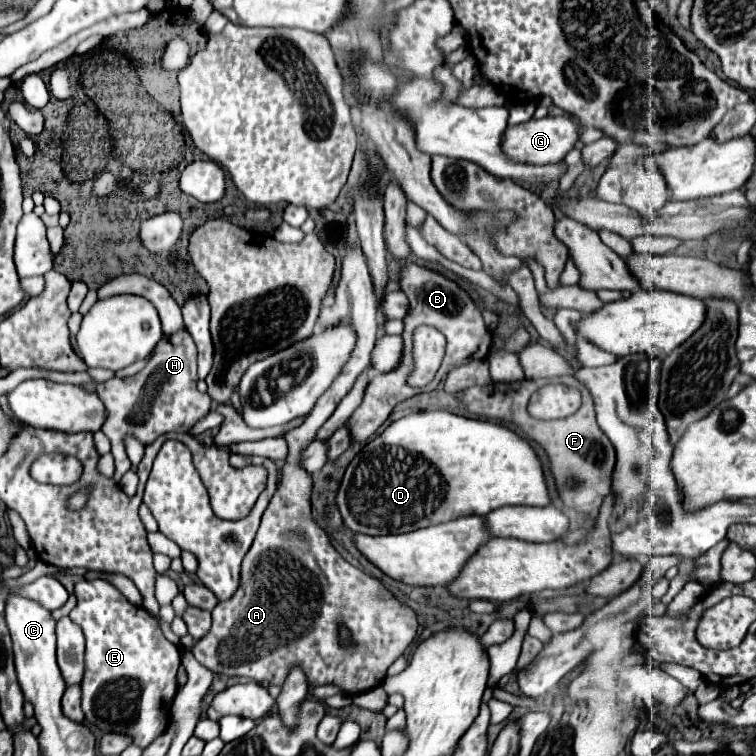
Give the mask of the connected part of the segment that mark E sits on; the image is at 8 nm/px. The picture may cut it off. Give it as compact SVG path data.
M81 578L75 584L75 596L77 596L77 606L71 610L69 618L81 626L87 640L85 674L81 680L81 690L83 690L81 702L83 702L85 720L95 724L103 732L131 736L133 744L145 750L169 726L169 716L171 716L169 708L179 688L177 686L177 668L181 664L179 648L173 646L161 634L161 628L157 626L155 618L143 606L131 604L111 582L101 578L95 580Z

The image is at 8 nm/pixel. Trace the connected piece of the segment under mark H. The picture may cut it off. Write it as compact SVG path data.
M187 328L163 336L141 372L123 380L111 378L101 382L95 386L95 392L109 410L101 432L111 440L111 454L115 456L115 482L119 482L121 476L131 468L123 446L125 434L133 434L143 444L149 444L165 432L187 432L211 410L211 398L197 390L197 348Z

